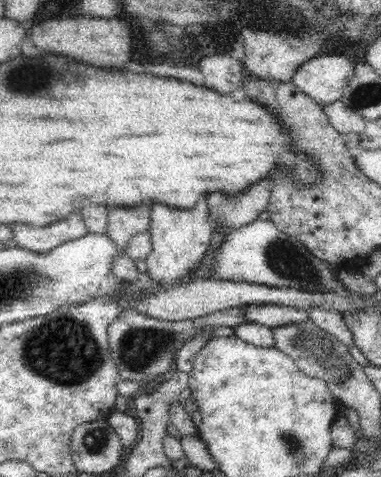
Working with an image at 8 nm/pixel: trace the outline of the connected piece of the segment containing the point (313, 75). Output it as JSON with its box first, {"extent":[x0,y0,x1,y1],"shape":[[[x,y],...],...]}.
{"extent":[292,56,355,107],"shape":[[[315,56],[301,64],[292,75],[292,84],[319,107],[342,101],[355,65],[345,56]]]}

